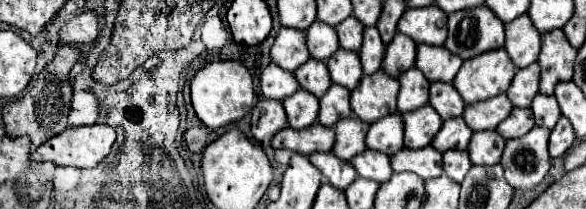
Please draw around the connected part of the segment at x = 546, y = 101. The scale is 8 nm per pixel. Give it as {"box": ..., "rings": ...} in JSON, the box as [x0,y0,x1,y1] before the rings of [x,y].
{"box":[532,93,562,129],"rings":[[[538,93],[538,95],[534,97],[532,111],[534,111],[534,121],[536,121],[538,127],[548,127],[548,129],[552,129],[552,127],[558,123],[558,119],[562,117],[562,113],[560,113],[558,103],[554,101],[554,97],[542,95],[542,93]]]}

